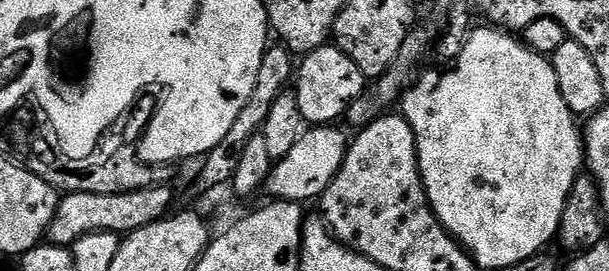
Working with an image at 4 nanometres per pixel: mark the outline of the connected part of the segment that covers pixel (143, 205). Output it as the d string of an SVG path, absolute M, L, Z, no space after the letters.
M170 185L154 186L141 192L121 192L117 196L97 196L97 192L64 193L55 209L53 220L47 225L45 238L50 245L71 247L81 236L93 232L113 232L120 236L132 234L137 228L145 228L172 213L175 194Z

